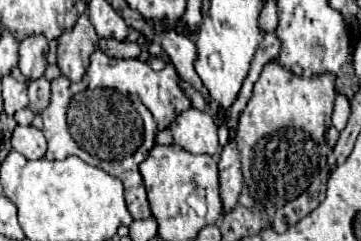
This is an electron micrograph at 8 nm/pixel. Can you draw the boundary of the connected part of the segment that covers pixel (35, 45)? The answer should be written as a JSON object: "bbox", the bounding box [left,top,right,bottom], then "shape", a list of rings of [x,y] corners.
{"bbox":[19,35,49,81],"shape":[[[29,35],[19,45],[19,69],[21,73],[33,81],[39,79],[47,67],[47,51],[49,43],[43,35]]]}

